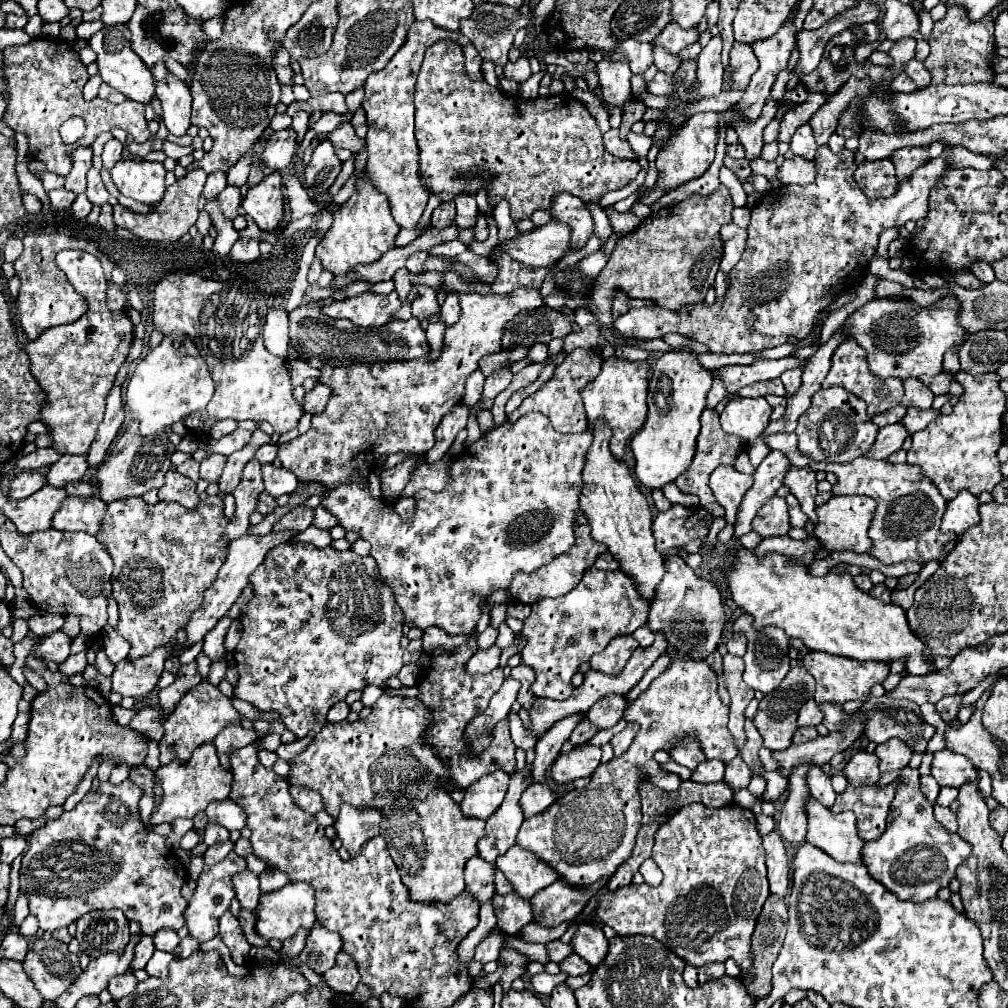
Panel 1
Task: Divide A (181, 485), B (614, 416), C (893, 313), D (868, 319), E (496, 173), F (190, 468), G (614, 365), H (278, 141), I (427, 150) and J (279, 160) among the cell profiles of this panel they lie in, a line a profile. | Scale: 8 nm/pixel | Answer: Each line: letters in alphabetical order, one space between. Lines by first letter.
A
B G
C D
E I
F
H J

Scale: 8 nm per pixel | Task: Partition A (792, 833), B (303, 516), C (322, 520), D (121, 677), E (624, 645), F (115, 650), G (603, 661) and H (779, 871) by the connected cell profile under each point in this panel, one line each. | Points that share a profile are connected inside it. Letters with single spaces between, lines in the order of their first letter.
A
B
C
D
E G
F
H

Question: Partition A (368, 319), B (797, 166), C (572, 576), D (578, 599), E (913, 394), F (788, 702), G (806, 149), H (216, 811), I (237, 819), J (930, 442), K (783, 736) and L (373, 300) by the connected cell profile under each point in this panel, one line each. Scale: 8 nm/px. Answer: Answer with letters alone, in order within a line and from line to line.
A L
B
C
D
E
F K
G
H I
J

